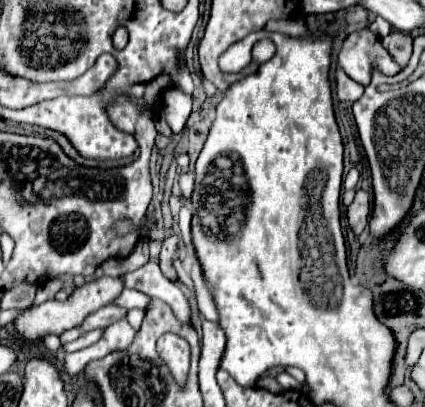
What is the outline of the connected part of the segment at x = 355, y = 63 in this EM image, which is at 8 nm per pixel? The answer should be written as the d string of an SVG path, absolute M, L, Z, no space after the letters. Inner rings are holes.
M369 28L349 34L339 52L339 66L347 72L349 78L361 86L367 86L371 82L373 64L387 76L395 76L403 70Z

